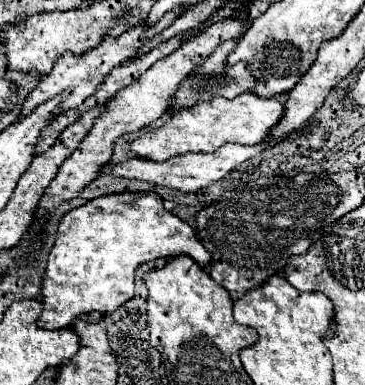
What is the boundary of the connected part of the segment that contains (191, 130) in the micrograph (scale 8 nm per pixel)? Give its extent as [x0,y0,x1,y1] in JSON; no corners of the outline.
[131,93,285,161]

